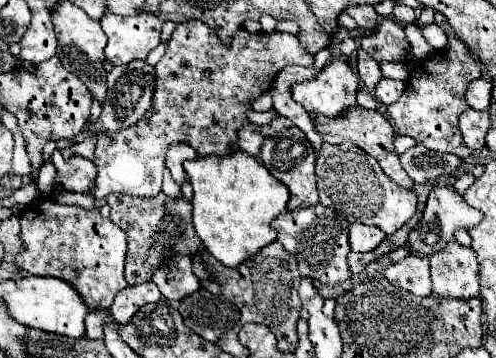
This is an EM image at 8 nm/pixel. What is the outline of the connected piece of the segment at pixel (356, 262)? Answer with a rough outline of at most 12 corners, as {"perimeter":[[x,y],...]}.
{"perimeter":[[384,241],[378,249],[348,255],[350,273],[360,273],[368,263],[390,251]]}

